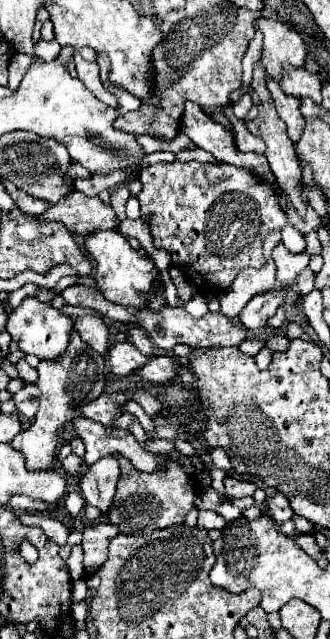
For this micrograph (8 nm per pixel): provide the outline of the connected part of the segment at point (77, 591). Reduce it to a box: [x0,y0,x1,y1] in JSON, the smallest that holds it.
[72,579,88,603]

